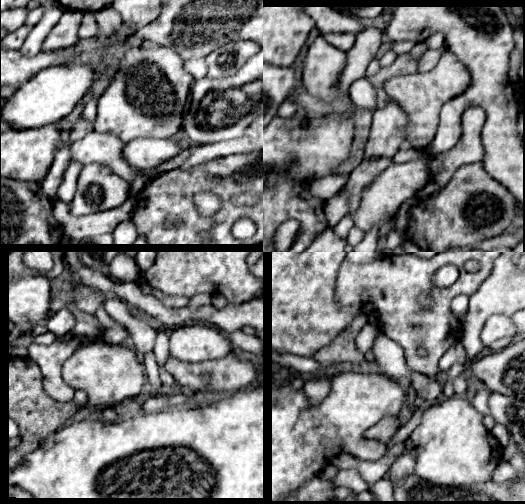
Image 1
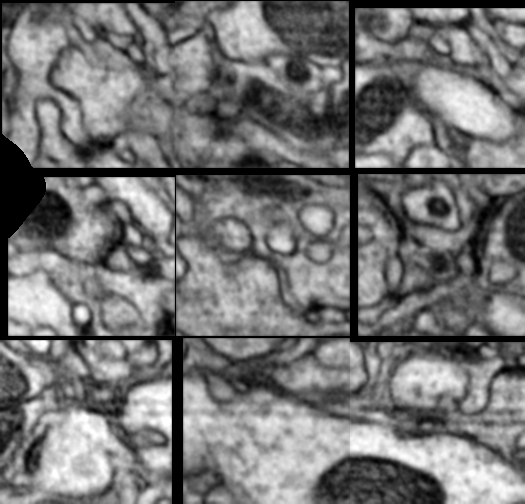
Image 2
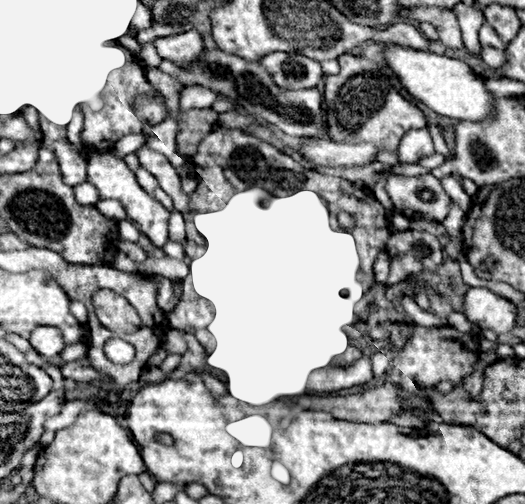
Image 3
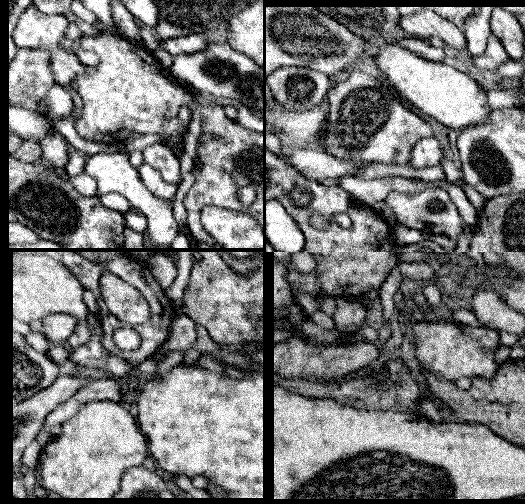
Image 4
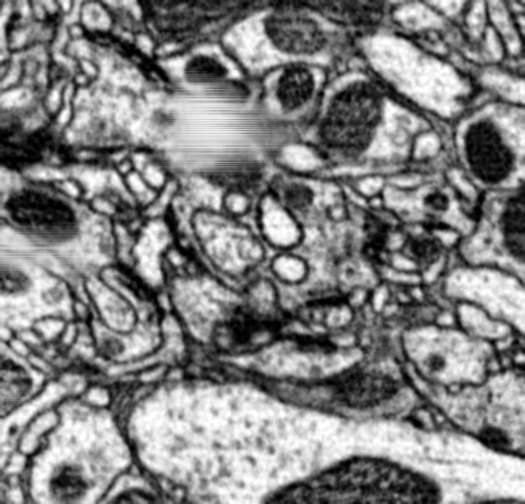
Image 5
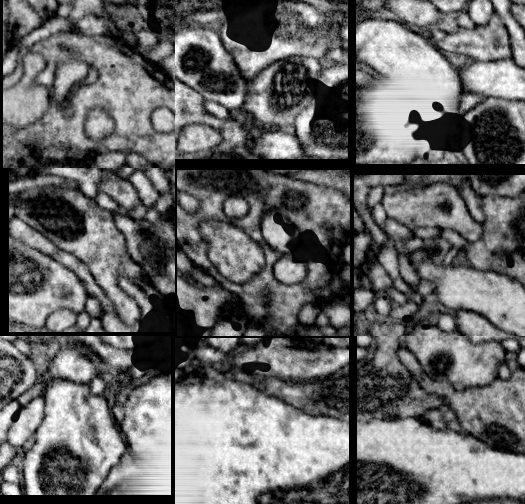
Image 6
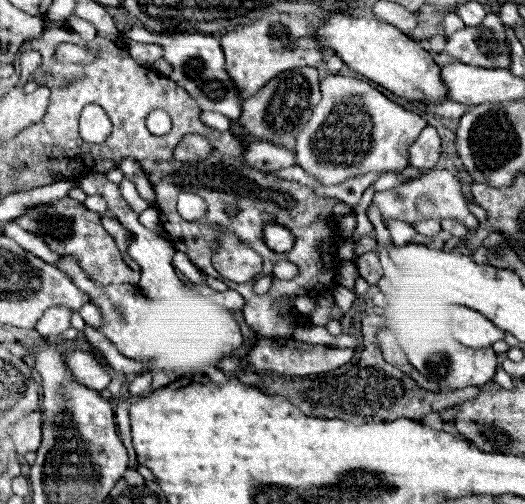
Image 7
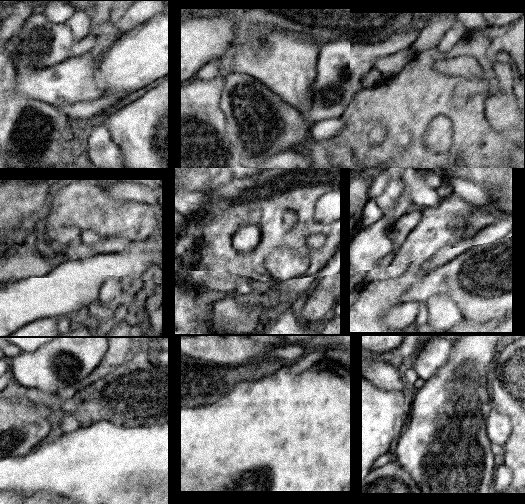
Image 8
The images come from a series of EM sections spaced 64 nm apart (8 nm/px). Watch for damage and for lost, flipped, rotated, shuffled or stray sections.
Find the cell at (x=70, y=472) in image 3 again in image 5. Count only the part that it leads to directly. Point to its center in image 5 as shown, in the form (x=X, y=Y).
(x=86, y=452)

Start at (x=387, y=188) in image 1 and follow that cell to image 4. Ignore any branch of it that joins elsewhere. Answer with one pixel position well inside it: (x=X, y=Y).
(x=115, y=175)

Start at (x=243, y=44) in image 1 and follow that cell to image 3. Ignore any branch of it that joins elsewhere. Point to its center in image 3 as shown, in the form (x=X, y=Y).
(x=294, y=71)

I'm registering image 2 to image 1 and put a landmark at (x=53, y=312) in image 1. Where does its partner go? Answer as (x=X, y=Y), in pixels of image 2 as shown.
(x=488, y=325)

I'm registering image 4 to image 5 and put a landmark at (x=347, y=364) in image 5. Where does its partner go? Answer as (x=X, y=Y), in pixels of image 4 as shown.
(x=358, y=358)

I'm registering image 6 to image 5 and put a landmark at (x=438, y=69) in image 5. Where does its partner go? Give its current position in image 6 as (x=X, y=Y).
(x=443, y=65)

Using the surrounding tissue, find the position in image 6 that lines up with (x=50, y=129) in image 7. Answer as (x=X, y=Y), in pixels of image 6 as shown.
(x=53, y=128)

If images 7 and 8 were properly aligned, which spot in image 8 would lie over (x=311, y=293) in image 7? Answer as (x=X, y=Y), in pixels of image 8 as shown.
(x=192, y=291)

